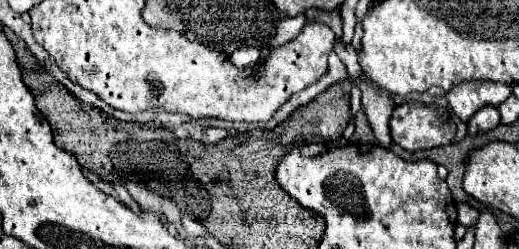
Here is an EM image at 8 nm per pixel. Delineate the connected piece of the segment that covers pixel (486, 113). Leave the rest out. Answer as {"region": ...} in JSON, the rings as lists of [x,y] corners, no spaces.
{"region":[[[487,105],[483,107],[479,113],[475,113],[469,121],[469,135],[475,135],[479,131],[491,131],[499,125],[499,113],[497,113],[497,107],[493,105]]]}

